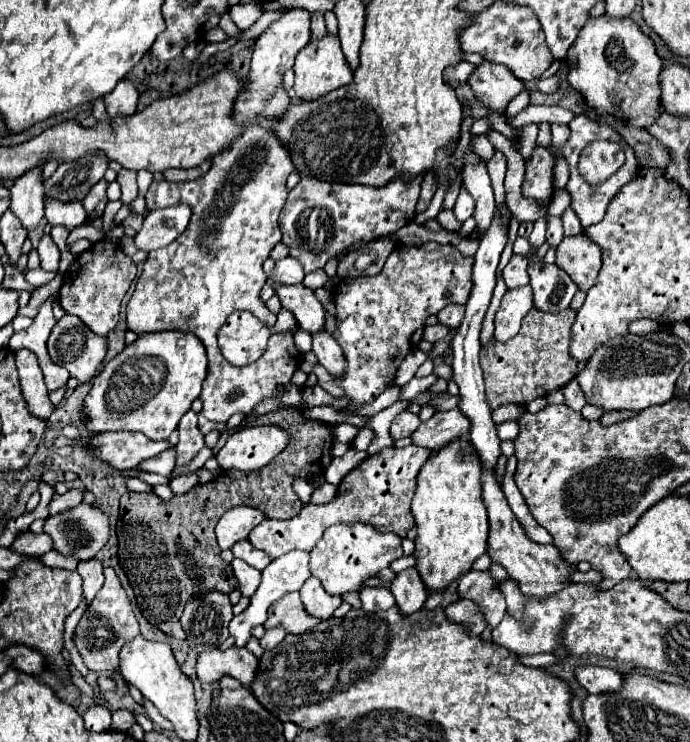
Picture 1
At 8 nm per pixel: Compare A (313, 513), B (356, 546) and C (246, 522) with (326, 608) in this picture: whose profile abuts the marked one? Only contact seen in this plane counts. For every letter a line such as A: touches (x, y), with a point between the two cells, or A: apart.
A: apart
B: touches (323, 587)
C: apart

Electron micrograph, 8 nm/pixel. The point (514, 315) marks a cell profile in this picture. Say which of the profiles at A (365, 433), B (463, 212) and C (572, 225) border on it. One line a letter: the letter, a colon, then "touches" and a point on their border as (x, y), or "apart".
A: apart
B: apart
C: apart

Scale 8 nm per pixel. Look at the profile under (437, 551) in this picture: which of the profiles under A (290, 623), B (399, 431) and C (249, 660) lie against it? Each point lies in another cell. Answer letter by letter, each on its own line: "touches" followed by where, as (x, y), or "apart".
A: apart
B: apart
C: apart

